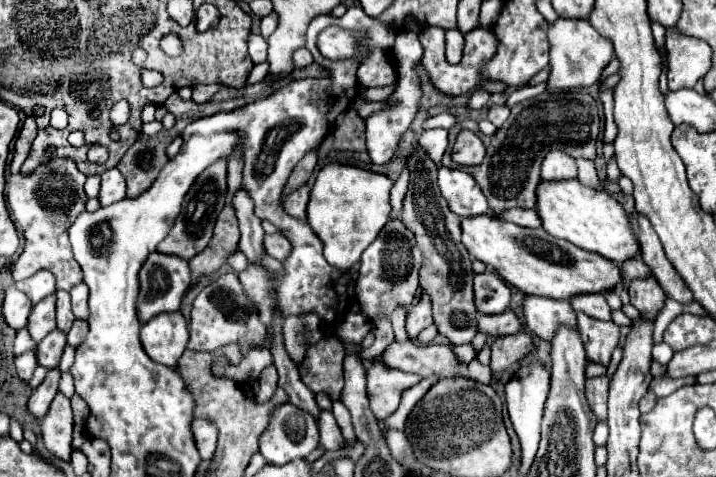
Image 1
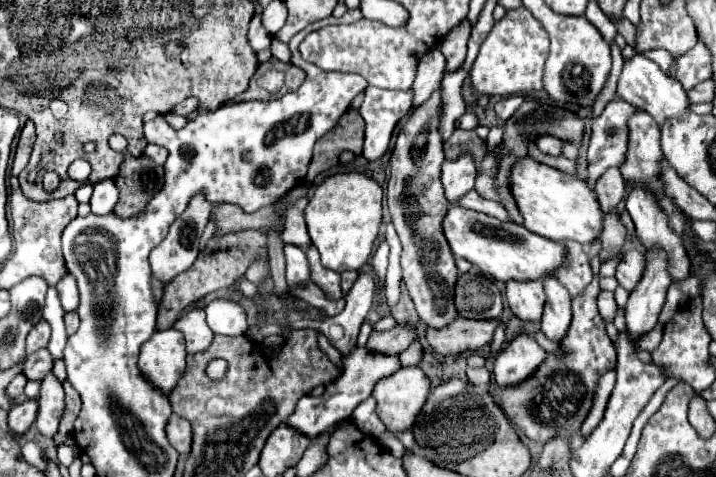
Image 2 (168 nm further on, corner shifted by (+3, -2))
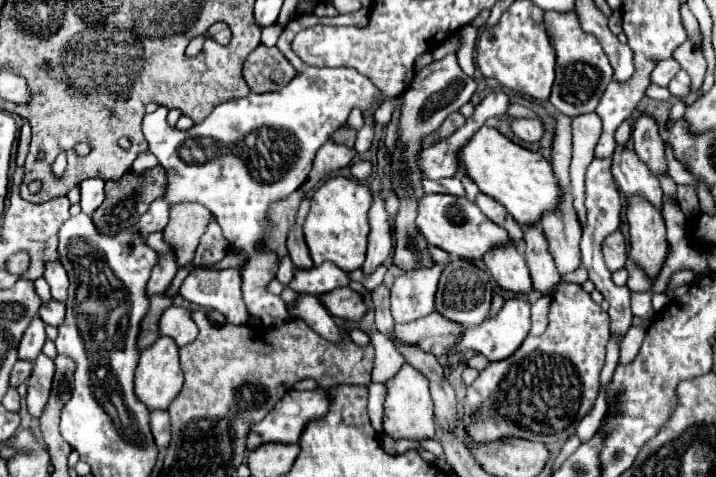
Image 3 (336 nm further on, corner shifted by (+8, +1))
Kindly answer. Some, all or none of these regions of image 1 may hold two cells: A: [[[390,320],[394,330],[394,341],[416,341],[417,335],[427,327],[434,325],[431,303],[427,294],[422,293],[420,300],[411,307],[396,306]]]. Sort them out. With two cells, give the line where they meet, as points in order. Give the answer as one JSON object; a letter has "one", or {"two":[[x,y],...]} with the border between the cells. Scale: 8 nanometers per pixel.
{"A":{"two":[[409,307],[404,321],[405,335],[408,338]]}}

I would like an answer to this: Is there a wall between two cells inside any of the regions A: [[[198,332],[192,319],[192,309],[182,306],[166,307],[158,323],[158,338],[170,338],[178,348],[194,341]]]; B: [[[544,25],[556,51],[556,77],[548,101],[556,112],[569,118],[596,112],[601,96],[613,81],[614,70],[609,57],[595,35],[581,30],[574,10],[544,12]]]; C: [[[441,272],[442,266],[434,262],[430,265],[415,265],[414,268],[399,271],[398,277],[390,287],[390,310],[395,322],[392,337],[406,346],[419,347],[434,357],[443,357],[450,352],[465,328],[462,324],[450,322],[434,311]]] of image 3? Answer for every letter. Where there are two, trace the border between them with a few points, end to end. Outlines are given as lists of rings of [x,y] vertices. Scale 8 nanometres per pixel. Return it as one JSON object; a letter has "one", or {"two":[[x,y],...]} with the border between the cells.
{"A":"one","B":"one","C":{"two":[[433,312],[411,322],[395,323]]}}

